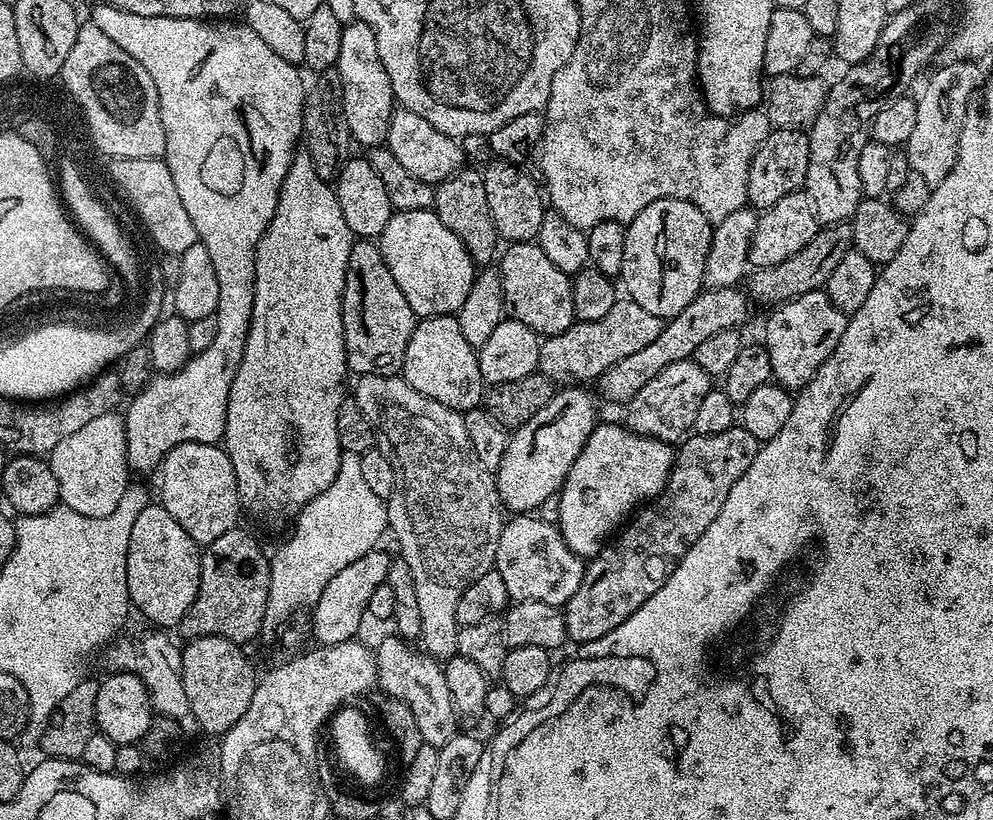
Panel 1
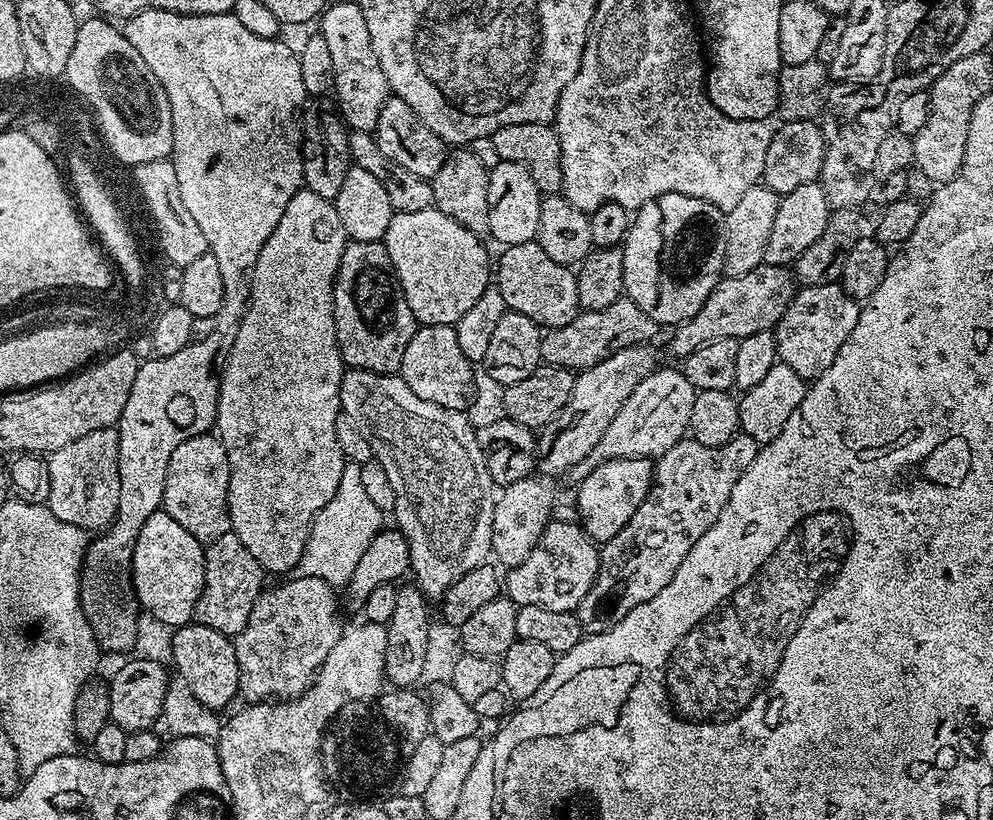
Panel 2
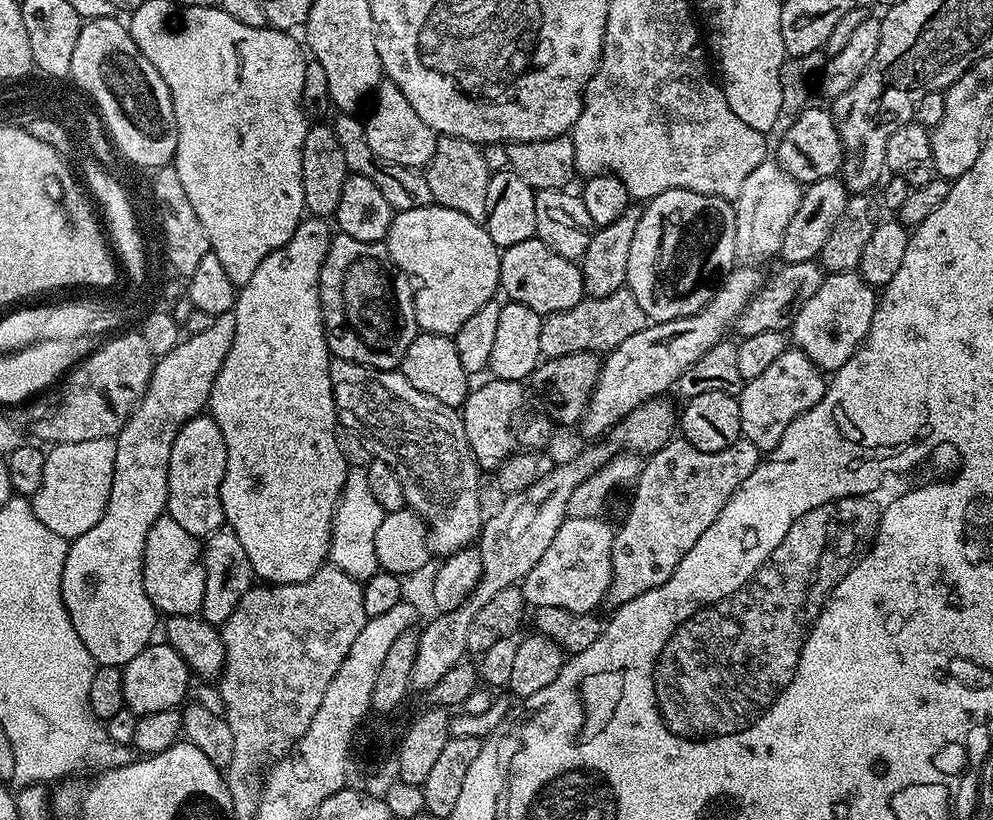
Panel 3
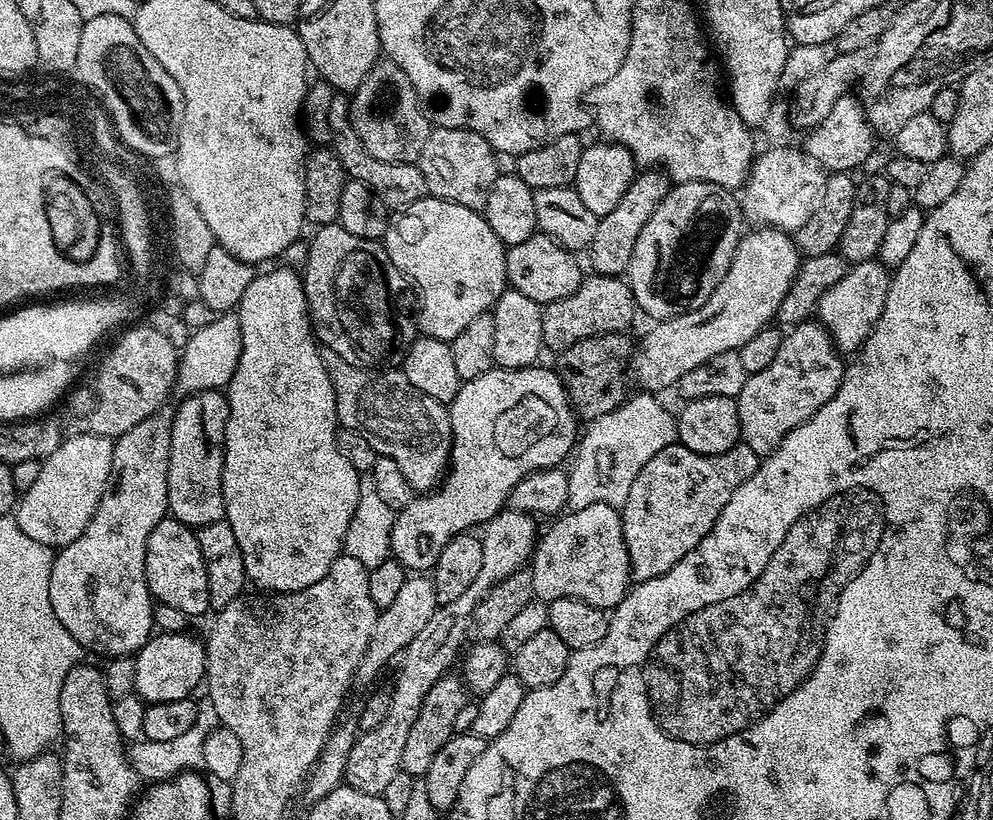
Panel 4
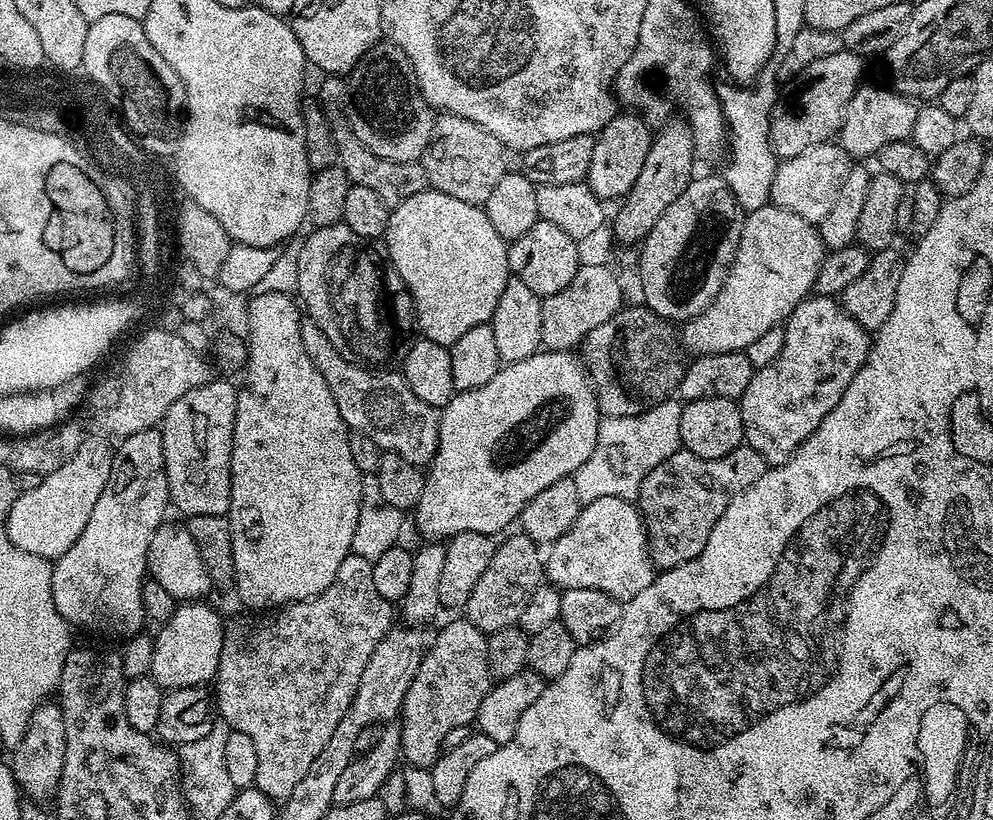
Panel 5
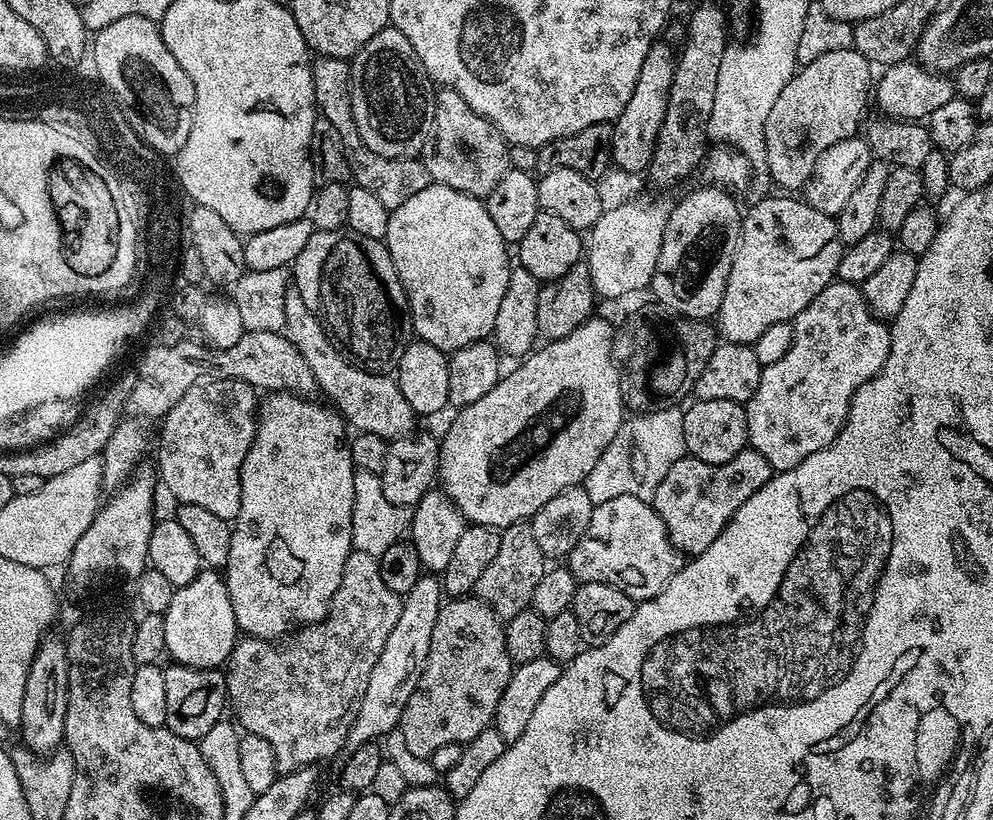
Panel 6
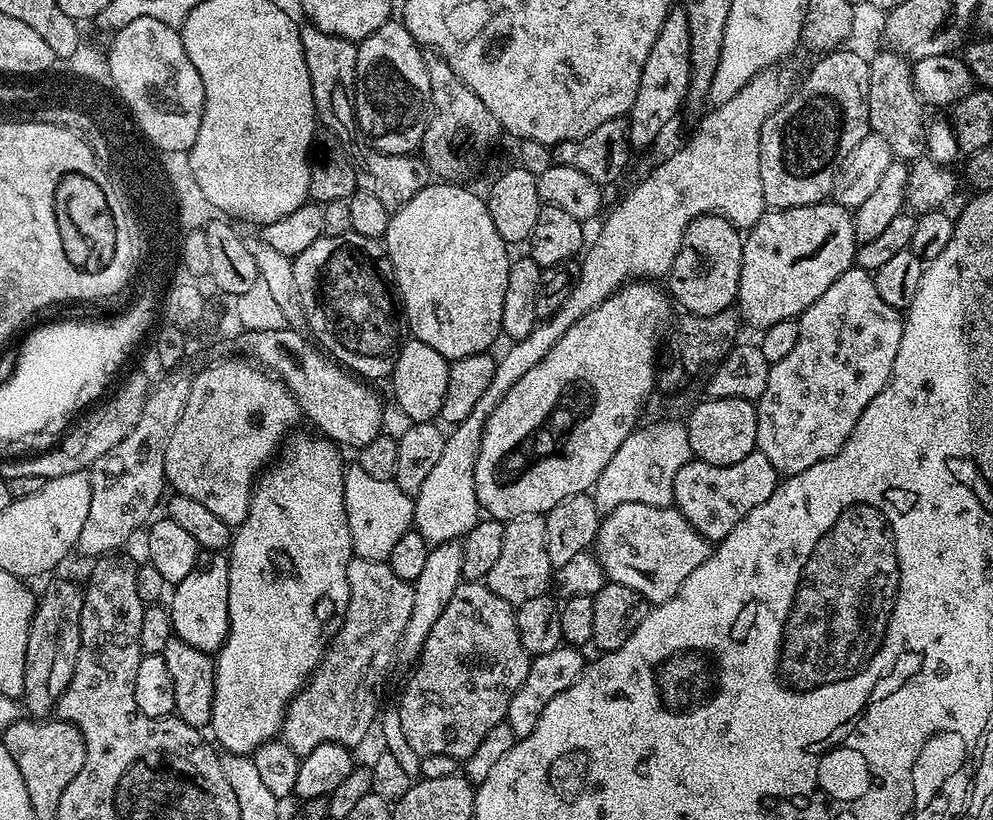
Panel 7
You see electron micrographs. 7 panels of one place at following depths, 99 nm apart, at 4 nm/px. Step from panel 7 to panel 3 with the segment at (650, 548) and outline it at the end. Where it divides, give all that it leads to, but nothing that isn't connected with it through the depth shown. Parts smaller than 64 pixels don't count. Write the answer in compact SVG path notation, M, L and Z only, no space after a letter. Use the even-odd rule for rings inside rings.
M568 516L558 526L558 534L554 534L554 539L550 541L550 546L542 558L538 558L538 563L534 565L534 570L526 574L519 585L521 594L524 596L525 605L533 609L542 606L562 606L562 610L571 612L595 613L596 607L605 601L612 577L612 538L614 535L613 525L608 525L604 518L591 516L590 518L574 518Z

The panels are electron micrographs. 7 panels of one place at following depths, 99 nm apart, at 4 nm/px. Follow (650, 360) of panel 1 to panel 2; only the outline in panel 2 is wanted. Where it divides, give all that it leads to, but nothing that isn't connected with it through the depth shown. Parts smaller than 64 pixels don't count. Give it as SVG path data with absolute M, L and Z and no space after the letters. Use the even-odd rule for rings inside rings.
M760 264L750 274L741 276L725 275L716 288L702 302L702 310L675 329L672 336L672 352L677 358L694 354L698 346L714 342L714 338L741 340L750 334L775 329L776 323L786 314L792 299L796 297L798 281L791 271L782 264Z

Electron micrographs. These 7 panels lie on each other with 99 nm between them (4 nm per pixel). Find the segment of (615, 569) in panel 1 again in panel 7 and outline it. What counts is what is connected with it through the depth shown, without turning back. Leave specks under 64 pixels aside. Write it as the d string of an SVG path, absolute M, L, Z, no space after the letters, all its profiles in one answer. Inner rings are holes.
M758 450L746 454L746 458L742 458L742 462L734 462L734 466L714 466L693 458L686 466L682 466L682 470L678 470L678 474L674 474L672 504L698 534L705 536L709 542L719 542L726 538L726 534L730 534L730 530L734 530L734 526L738 526L738 522L742 522L742 518L746 518L746 514L750 514L750 510L754 510L754 506L762 506L762 502L774 494L781 479L780 473L770 466L770 458Z

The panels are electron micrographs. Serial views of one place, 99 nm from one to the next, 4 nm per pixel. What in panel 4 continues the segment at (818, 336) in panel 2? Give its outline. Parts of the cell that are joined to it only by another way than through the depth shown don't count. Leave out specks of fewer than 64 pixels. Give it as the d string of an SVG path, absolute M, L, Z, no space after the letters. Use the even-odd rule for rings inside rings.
M875 258L861 264L851 265L848 273L839 282L834 282L834 286L830 286L830 290L826 290L826 294L822 294L815 315L818 317L819 324L828 331L830 338L836 343L836 347L840 349L841 353L859 352L861 346L866 342L866 338L874 330L874 326L886 306L889 279L889 269Z

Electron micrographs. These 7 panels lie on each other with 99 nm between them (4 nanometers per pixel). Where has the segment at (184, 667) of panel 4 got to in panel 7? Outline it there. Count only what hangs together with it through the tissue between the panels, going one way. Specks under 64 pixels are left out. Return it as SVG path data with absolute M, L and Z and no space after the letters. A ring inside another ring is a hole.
M201 551L194 570L182 578L170 592L170 611L174 636L188 643L194 650L209 654L219 652L228 638L230 618L230 570L224 552Z

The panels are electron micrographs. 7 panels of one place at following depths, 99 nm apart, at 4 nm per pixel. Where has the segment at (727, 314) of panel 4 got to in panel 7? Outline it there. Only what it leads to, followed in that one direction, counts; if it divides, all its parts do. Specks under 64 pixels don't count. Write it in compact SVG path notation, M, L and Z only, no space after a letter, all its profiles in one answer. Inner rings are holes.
M821 202L797 208L773 208L765 210L758 222L747 229L743 237L742 270L740 285L736 291L738 315L745 325L755 330L774 326L774 322L795 320L806 311L822 293L840 277L846 269L853 267L856 258L856 235L852 212L835 202Z

